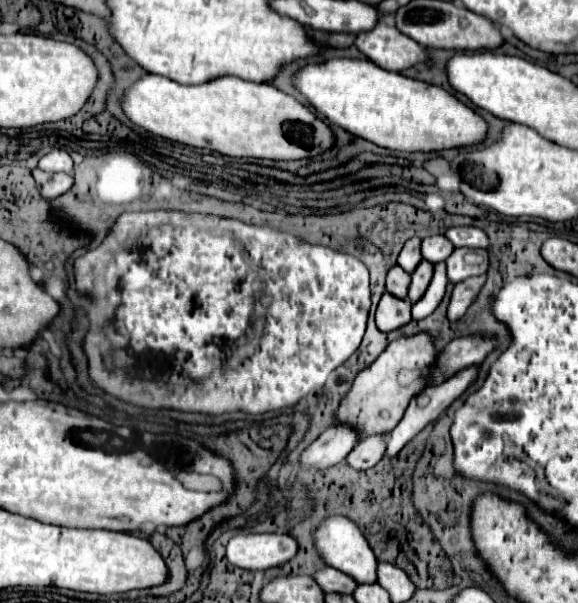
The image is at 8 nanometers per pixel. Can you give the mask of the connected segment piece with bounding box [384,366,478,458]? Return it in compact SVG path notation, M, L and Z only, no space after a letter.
M470 366L470 368L464 368L462 372L458 372L458 374L454 374L452 378L448 378L446 382L442 382L440 386L430 386L430 388L426 388L426 390L422 390L422 394L418 394L416 398L412 398L412 402L408 404L408 408L406 408L406 412L404 412L404 418L396 424L396 428L388 434L388 438L386 438L386 452L384 452L384 456L390 456L390 458L394 458L402 448L404 448L404 444L410 440L410 438L414 438L422 428L426 428L428 424L432 424L466 388L468 388L468 384L476 378L476 366Z

